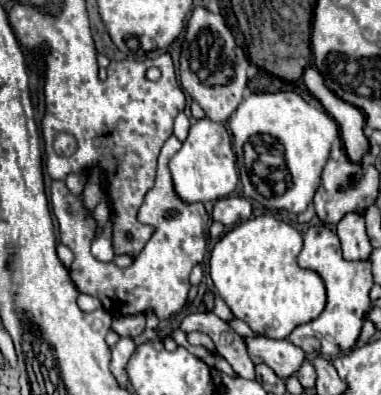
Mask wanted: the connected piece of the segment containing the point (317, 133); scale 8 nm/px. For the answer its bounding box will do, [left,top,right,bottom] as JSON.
[230,92,338,214]

